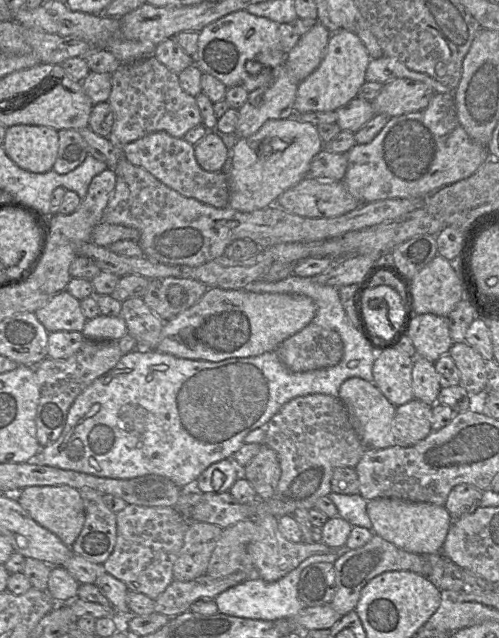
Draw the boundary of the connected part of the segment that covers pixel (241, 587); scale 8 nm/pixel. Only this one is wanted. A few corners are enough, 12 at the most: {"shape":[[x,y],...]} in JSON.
{"shape":[[341,551],[310,556],[275,582],[256,575],[215,597],[218,611],[273,621],[304,608],[302,571],[334,564]]}

